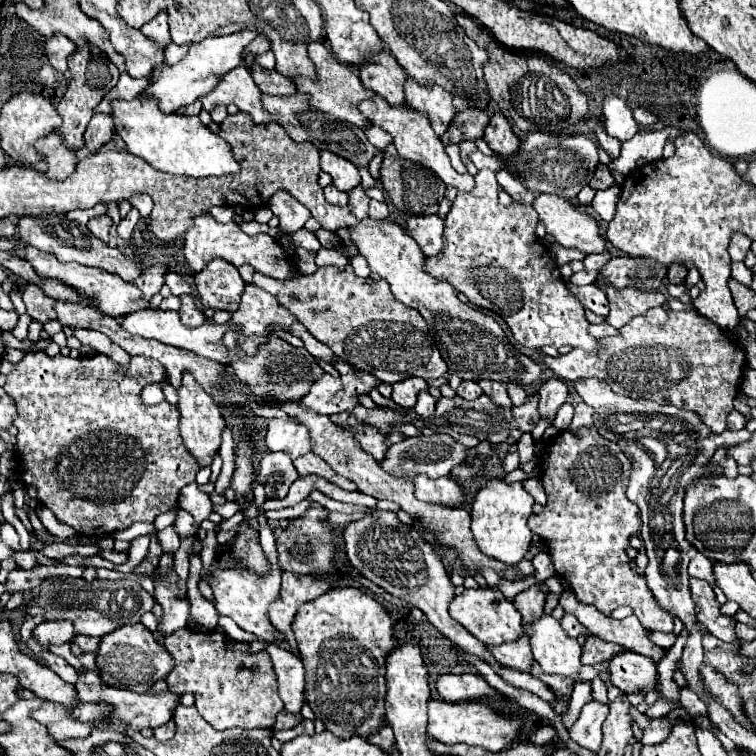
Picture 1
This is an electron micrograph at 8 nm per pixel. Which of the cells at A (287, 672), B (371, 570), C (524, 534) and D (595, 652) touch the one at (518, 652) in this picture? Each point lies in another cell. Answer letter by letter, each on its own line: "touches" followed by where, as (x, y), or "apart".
A: apart
B: touches (500, 663)
C: apart
D: apart

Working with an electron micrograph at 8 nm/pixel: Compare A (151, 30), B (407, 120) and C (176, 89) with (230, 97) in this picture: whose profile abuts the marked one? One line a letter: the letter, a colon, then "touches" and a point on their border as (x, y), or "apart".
A: apart
B: apart
C: touches (223, 76)

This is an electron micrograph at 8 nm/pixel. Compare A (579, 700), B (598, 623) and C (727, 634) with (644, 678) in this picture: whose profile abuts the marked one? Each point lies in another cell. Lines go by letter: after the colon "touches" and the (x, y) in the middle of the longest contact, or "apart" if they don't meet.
A: apart
B: touches (641, 655)
C: apart

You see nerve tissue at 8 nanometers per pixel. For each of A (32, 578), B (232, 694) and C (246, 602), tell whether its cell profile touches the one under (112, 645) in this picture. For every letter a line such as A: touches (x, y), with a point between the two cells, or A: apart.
A: apart
B: touches (171, 657)
C: apart

